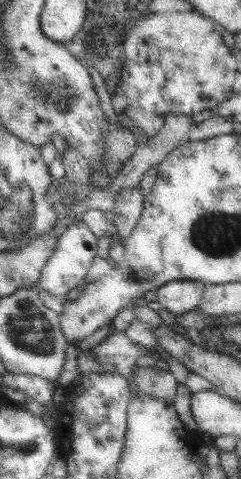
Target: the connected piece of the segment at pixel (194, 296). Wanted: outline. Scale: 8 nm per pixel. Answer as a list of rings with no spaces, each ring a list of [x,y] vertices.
[[[195,280],[168,281],[157,287],[156,301],[162,309],[168,309],[175,315],[182,314],[195,309],[195,303],[204,287],[204,284]]]

